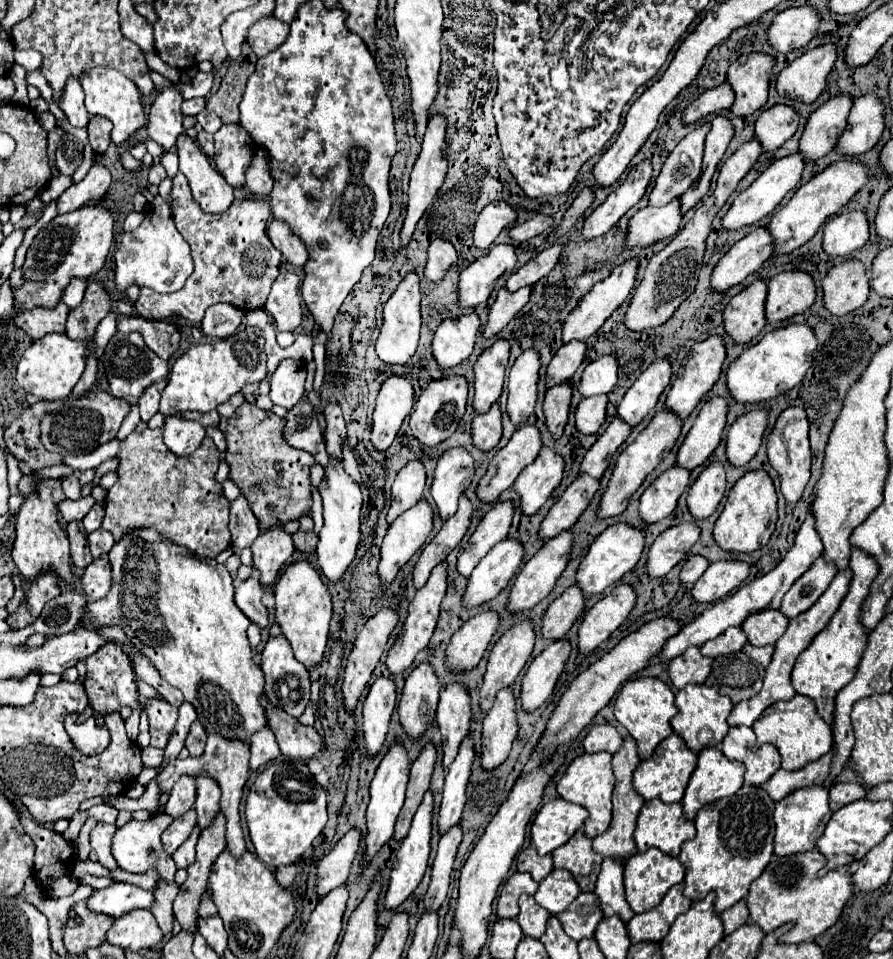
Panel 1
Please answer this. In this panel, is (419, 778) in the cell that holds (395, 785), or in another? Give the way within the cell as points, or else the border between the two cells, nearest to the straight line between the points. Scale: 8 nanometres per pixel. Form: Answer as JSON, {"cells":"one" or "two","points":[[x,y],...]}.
{"cells":"two","points":[[392,839],[394,834],[394,827],[399,812],[401,811],[401,808],[403,807],[405,801],[407,782],[409,781],[409,774],[412,763]]}

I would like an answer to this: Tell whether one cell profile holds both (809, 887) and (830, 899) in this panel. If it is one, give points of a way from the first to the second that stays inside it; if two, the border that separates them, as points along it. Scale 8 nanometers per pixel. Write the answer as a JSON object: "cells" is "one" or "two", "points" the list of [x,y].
{"cells":"one","points":[[822,893]]}

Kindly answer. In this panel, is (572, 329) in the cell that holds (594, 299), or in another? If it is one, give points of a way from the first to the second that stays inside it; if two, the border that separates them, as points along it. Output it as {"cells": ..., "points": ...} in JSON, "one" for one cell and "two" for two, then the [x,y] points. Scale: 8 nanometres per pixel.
{"cells":"one","points":[[584,314]]}

